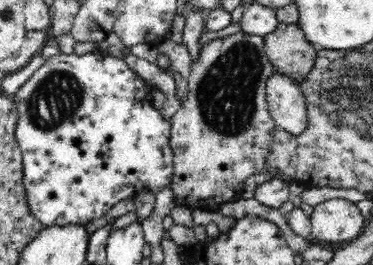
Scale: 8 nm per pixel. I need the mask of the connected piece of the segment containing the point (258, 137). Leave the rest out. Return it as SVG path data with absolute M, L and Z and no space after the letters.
M243 30L217 38L202 46L199 59L192 63L188 81L188 97L171 117L169 133L173 150L173 179L170 188L175 194L175 204L197 207L211 206L239 200L243 185L251 175L263 173L269 157L273 133L277 127L268 110L266 95L267 79L278 71L265 52L263 36L247 34Z

